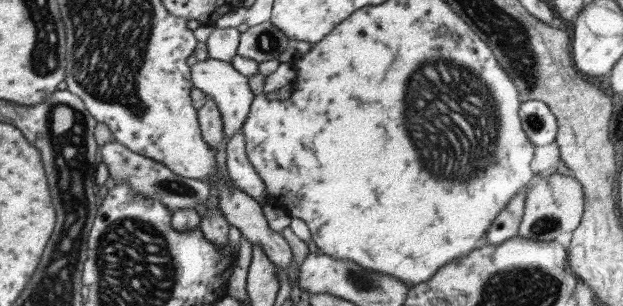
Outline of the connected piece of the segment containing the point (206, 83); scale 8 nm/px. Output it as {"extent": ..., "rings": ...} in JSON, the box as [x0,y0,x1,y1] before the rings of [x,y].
{"extent":[190,58,254,139],"rings":[[[207,58],[197,61],[190,66],[192,87],[199,88],[205,96],[209,96],[219,110],[223,122],[223,139],[227,139],[233,132],[242,128],[242,123],[250,110],[250,103],[254,96],[249,89],[248,79],[237,73],[228,61],[219,61]]]}

